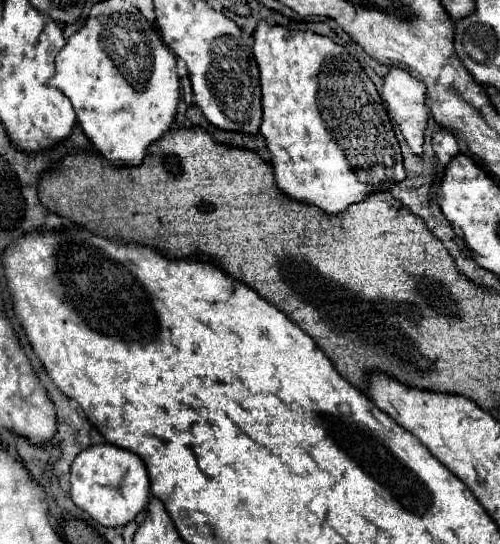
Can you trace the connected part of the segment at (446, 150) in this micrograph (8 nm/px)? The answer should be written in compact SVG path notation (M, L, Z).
M438 129L434 131L432 135L432 147L436 151L436 157L440 159L440 163L446 167L448 161L452 159L454 153L458 153L458 143L456 143L456 137L448 131L448 129Z

